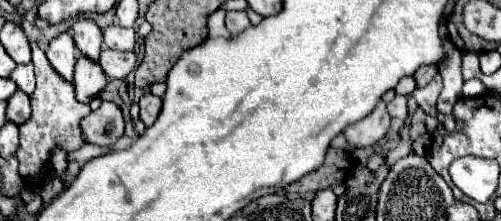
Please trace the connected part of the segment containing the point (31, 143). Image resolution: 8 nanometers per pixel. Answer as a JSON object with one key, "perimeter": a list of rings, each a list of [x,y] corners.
{"perimeter":[[[31,43],[31,51],[33,51],[33,65],[35,65],[37,87],[35,87],[35,93],[31,95],[33,115],[31,115],[31,119],[27,123],[23,123],[23,127],[19,127],[21,145],[17,149],[17,159],[19,159],[19,173],[21,173],[21,177],[25,177],[25,181],[39,183],[39,179],[33,179],[33,177],[37,177],[37,173],[41,173],[43,167],[47,167],[51,151],[55,147],[63,147],[65,151],[71,151],[67,155],[67,161],[69,163],[77,161],[79,165],[83,165],[83,163],[87,163],[87,161],[107,153],[109,149],[99,149],[99,147],[93,147],[91,143],[83,145],[79,121],[91,113],[89,105],[83,105],[83,103],[79,103],[75,99],[73,83],[67,83],[65,79],[61,79],[61,75],[51,67],[51,63],[47,61],[43,49],[39,49],[37,43]]]}

